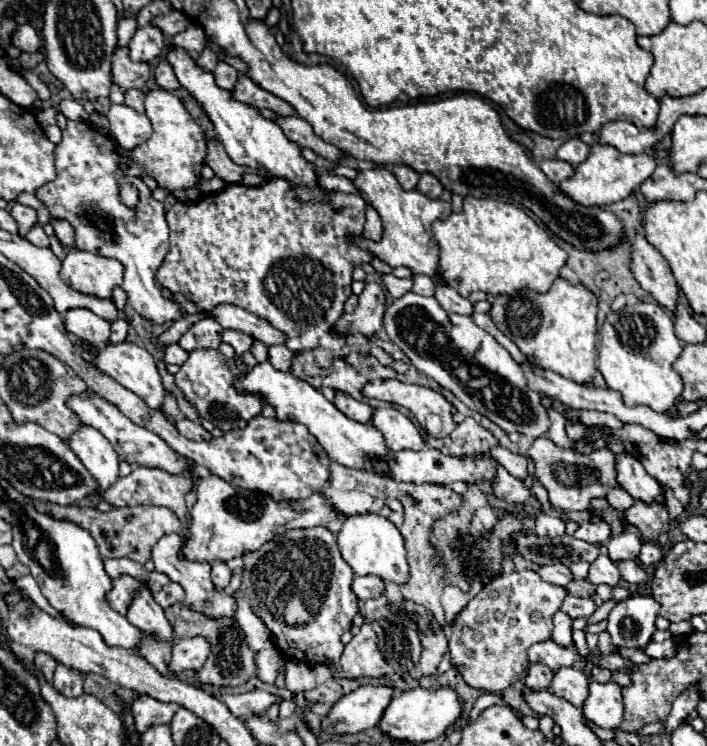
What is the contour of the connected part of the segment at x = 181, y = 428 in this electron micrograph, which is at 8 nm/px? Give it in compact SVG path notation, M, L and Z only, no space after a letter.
M180 418L176 424L178 432L188 440L210 440L210 432L206 432L198 422L190 422L188 418Z

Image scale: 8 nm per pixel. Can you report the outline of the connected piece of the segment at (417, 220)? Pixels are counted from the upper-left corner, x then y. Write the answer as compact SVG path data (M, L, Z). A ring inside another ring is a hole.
M386 168L360 170L354 184L364 194L364 198L376 208L376 212L382 218L382 228L384 228L380 242L370 242L360 236L358 246L370 250L374 256L384 260L392 268L406 266L412 270L412 274L426 274L430 278L436 278L438 284L444 286L444 280L438 270L438 252L440 250L438 250L438 242L432 236L430 224L436 220L446 220L452 214L450 202L432 200L418 190L410 190L410 192L402 190L402 186L394 178L394 174L388 172Z

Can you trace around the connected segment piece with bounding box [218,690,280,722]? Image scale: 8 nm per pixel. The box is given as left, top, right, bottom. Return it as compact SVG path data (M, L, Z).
M252 690L252 692L246 692L246 694L238 694L238 696L220 694L218 698L230 708L230 712L234 712L234 716L238 716L244 722L250 716L264 716L264 712L268 710L270 704L280 702L278 696L264 692L264 690Z

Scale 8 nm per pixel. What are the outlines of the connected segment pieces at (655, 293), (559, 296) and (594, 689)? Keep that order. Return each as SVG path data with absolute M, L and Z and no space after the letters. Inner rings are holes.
M636 232L632 242L630 272L636 278L636 282L648 294L652 294L652 298L660 306L674 312L676 300L678 300L678 284L664 256L652 244L648 244L642 232Z
M558 278L546 294L522 290L514 296L504 294L492 298L490 318L532 364L554 370L556 374L574 380L578 384L592 384L596 376L596 312L598 312L598 298L588 288L584 288L582 284L572 286L564 278Z
M590 682L590 696L584 702L584 716L600 728L618 728L622 724L622 692L614 682Z

